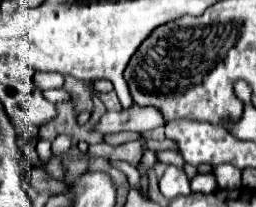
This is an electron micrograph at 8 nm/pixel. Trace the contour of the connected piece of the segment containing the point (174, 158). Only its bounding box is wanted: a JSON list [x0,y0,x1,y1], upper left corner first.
[155,151,185,169]

